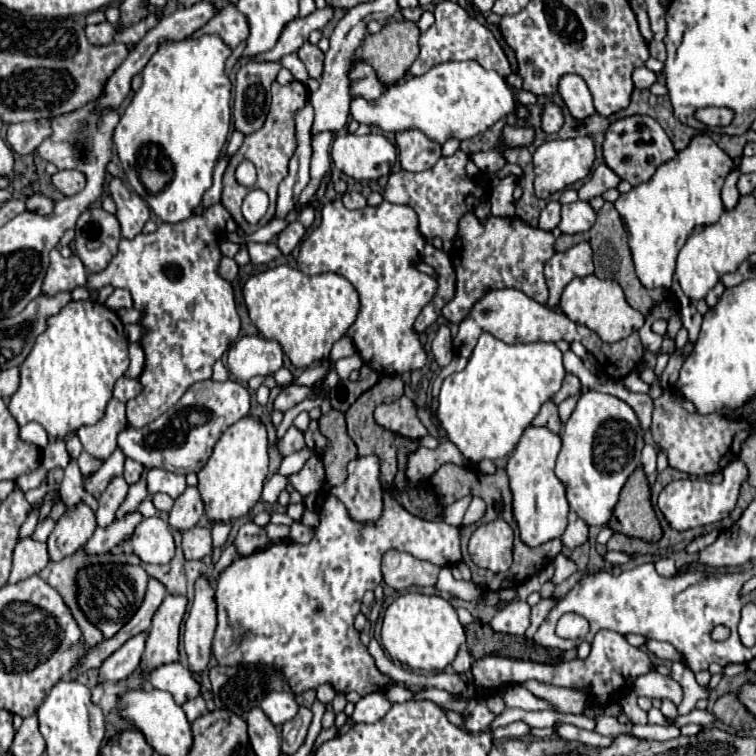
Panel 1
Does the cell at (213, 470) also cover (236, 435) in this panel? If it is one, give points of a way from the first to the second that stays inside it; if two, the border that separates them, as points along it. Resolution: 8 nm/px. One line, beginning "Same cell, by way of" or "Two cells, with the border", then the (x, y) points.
Same cell, by way of (224, 457)

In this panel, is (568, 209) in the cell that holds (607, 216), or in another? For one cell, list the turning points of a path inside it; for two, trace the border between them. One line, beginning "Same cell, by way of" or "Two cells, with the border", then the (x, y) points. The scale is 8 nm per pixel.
Two cells, with the border (563, 233), (578, 234), (579, 232), (587, 232), (587, 230), (590, 230), (594, 226), (596, 220), (596, 213)

